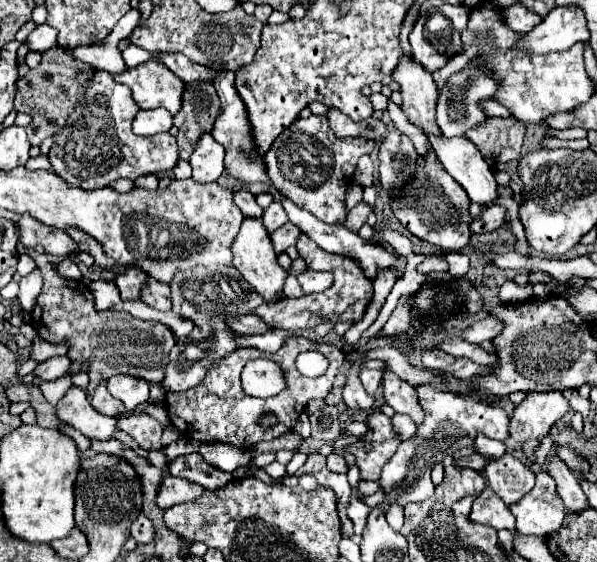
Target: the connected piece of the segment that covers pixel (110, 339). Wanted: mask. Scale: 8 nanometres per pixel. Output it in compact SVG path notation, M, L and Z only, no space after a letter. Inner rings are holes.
M46 253L33 258L43 277L43 286L36 306L32 310L30 324L38 336L46 342L64 342L68 346L68 358L74 360L72 372L78 372L82 360L90 360L90 386L88 396L96 390L100 380L108 380L116 374L128 374L146 382L162 382L168 366L170 348L176 344L174 332L162 322L150 322L134 318L126 312L98 312L94 310L94 298L88 286L80 280L62 278L49 262ZM36 308L40 308L36 320Z

